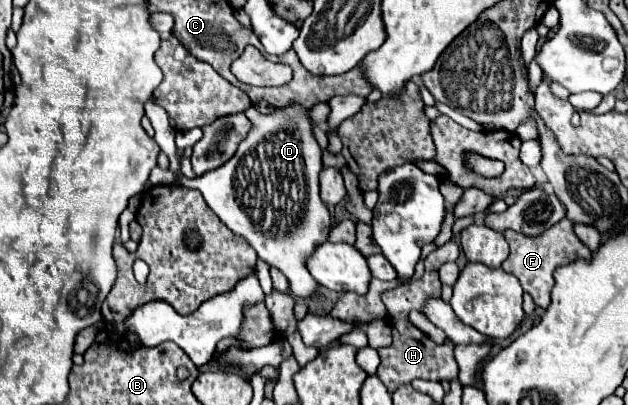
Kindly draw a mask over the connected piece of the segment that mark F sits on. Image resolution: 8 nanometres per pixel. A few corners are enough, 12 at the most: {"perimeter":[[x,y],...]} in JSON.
{"perimeter":[[567,217],[537,237],[505,231],[503,271],[537,307],[551,303],[553,271],[591,251]]}

